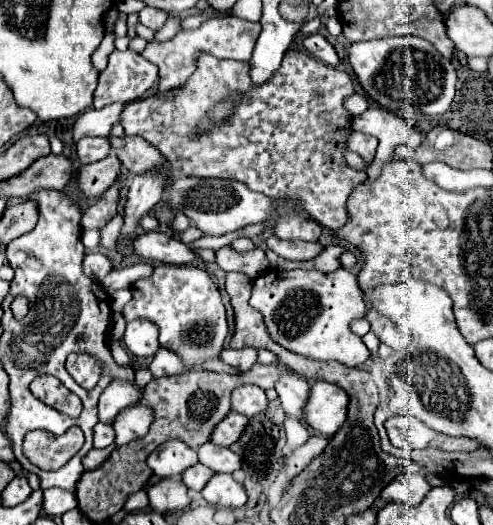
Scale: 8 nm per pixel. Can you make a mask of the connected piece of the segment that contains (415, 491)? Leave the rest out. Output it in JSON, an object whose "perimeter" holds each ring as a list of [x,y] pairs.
{"perimeter":[[[423,473],[413,475],[399,475],[395,477],[381,493],[385,503],[405,503],[405,505],[419,505],[431,485],[427,483]]]}

